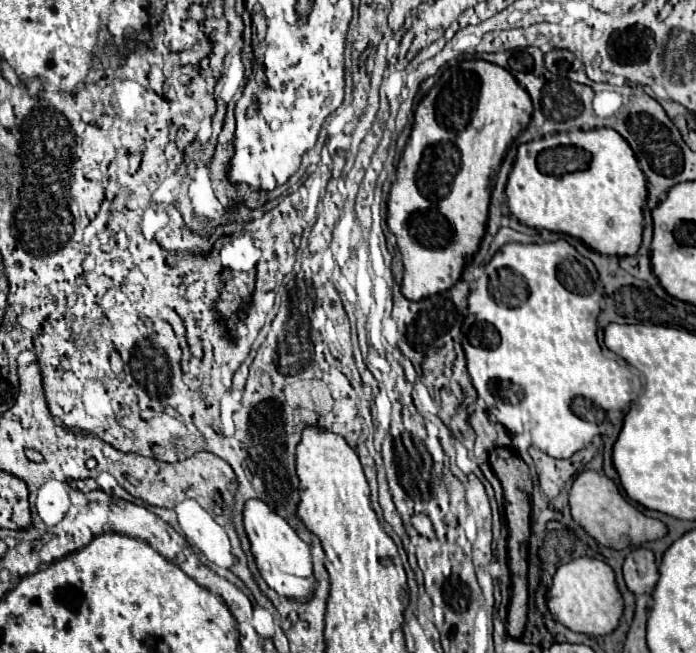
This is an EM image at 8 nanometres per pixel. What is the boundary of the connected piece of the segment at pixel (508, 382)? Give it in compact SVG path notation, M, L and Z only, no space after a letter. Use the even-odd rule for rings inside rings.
M563 239L555 241L555 243L535 243L535 245L507 243L485 265L483 275L477 279L477 289L471 291L471 295L469 295L469 313L475 315L477 321L471 325L471 331L467 333L467 345L463 345L463 347L465 347L465 355L467 355L467 369L469 369L471 381L477 389L479 397L487 403L489 413L495 415L495 419L501 425L505 425L511 433L531 433L533 447L537 447L537 449L541 449L541 451L545 451L545 453L549 453L551 457L557 457L557 459L569 459L569 455L573 455L575 451L581 451L587 445L591 445L593 437L601 435L605 431L605 425L611 425L613 421L621 421L619 411L625 411L627 405L641 391L639 375L635 375L629 367L619 367L615 361L603 357L603 353L601 353L601 347L597 343L597 317L601 313L601 307L599 307L601 295L599 295L599 289L595 287L593 275L597 275L595 269L593 269L593 263L589 259L581 257L575 251L575 247L571 247ZM513 275L521 283L513 283Z

